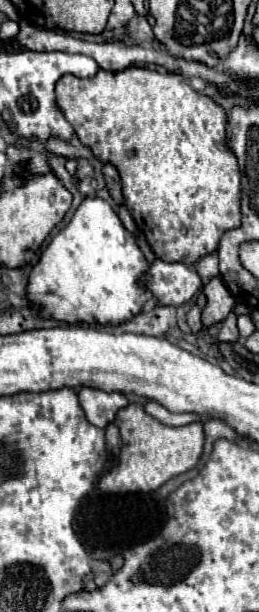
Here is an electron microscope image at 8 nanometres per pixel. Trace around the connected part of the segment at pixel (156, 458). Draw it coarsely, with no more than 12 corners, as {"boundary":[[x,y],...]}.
{"boundary":[[141,404],[117,414],[107,494],[151,492],[191,470],[203,424],[163,426]]}

